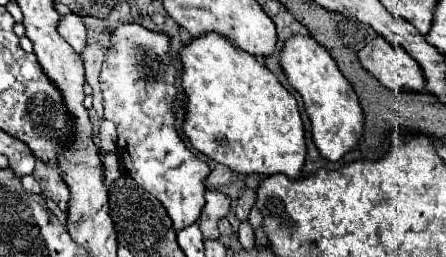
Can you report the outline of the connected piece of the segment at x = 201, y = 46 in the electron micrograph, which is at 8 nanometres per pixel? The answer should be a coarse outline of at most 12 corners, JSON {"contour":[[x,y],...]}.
{"contour":[[222,35],[182,49],[192,147],[300,179],[296,97]]}

